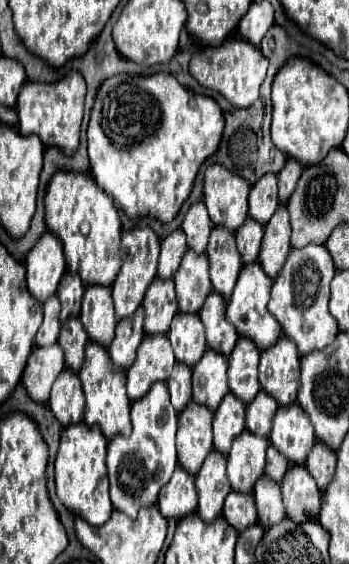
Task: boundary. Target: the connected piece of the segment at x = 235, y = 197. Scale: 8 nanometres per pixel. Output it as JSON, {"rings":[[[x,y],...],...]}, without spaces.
{"rings":[[[210,165],[206,169],[204,177],[204,203],[208,209],[208,215],[216,227],[226,227],[230,231],[236,231],[248,217],[248,191],[250,185],[242,177],[236,177],[234,173],[228,173],[222,165]]]}

